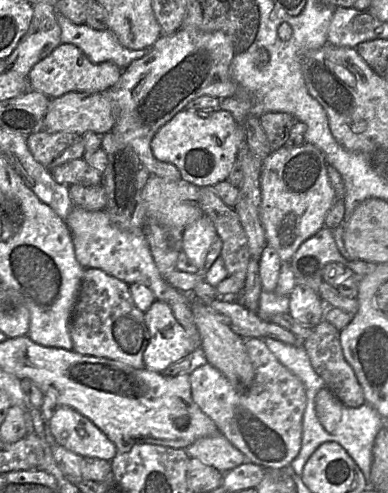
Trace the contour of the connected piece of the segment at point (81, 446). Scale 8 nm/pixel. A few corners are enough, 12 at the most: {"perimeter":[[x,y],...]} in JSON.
{"perimeter":[[73,408],[46,427],[55,443],[81,457],[111,461],[108,436]]}

